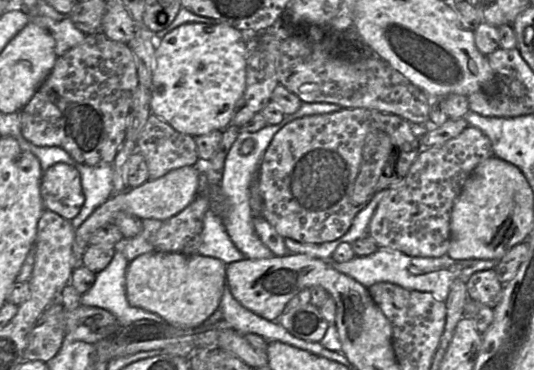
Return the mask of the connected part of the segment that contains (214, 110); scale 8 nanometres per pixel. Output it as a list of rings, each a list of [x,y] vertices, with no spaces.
[[[186,23],[177,27],[173,31],[165,35],[161,40],[156,42],[156,50],[154,56],[154,69],[151,86],[151,112],[160,119],[167,122],[176,131],[197,137],[208,134],[214,130],[225,130],[231,123],[232,115],[236,103],[241,99],[246,88],[246,65],[247,65],[247,38],[238,29],[220,23],[218,25],[209,25],[204,23]]]

